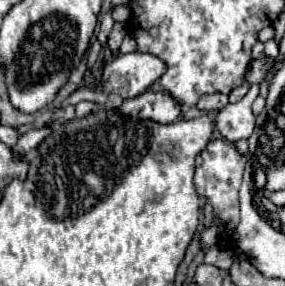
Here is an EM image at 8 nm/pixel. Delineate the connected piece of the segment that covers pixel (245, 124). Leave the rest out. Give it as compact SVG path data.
M252 85L248 93L238 101L238 103L228 103L224 109L218 111L216 115L216 129L220 135L236 143L240 139L248 139L254 131L254 113L252 113L252 101L258 95L258 85Z

